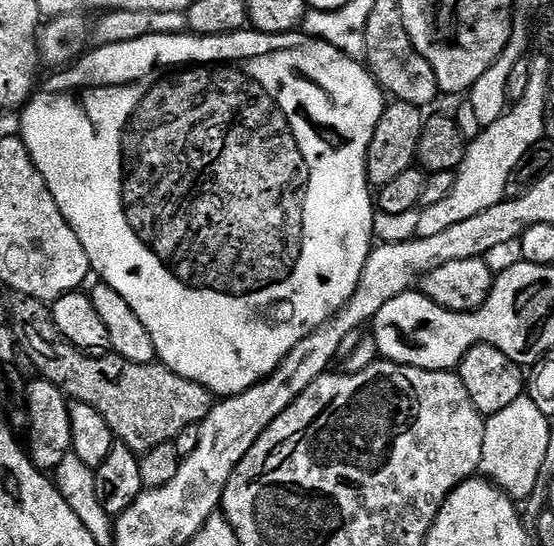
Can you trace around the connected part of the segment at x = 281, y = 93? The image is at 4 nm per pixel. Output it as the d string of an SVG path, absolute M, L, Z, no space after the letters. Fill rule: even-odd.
M189 31L173 33L172 35L148 35L144 39L132 39L128 43L104 45L87 52L77 63L71 64L65 71L58 71L54 78L43 84L34 96L26 102L21 110L22 130L20 136L25 141L40 175L44 175L44 183L48 183L48 191L52 191L52 199L60 207L66 222L74 228L80 243L92 262L101 280L112 287L112 291L120 291L142 323L148 327L148 335L158 351L157 360L167 365L172 372L184 379L192 379L210 390L219 398L235 397L237 393L248 391L255 383L264 380L275 373L278 365L312 331L319 329L325 321L330 320L348 303L348 299L356 291L362 278L364 263L368 259L374 236L374 218L376 216L376 201L372 196L372 186L366 180L366 152L372 143L376 127L380 123L384 112L384 90L374 78L374 74L361 60L352 58L334 45L321 39L315 39L302 31L288 33L260 33L257 31L243 31L241 33L212 33L209 35L195 35Z

